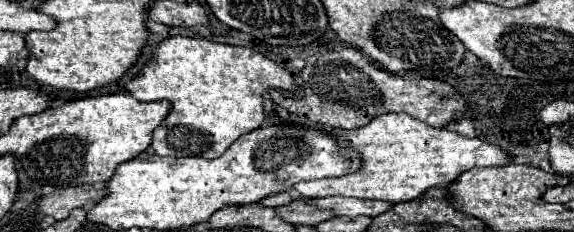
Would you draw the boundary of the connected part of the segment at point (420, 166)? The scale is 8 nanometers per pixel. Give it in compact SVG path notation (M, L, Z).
M387 113L375 117L361 129L329 129L343 147L355 147L363 155L363 167L357 173L343 179L301 181L295 189L305 197L359 197L381 199L391 203L405 203L419 199L431 187L449 187L457 177L473 167L503 167L511 161L511 155L495 143L481 141L477 137L463 137L455 131L435 129L405 113Z

